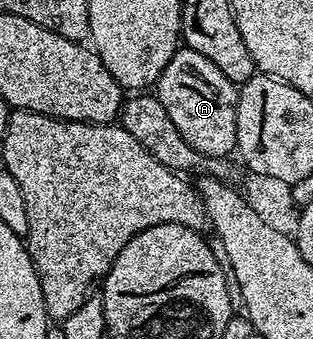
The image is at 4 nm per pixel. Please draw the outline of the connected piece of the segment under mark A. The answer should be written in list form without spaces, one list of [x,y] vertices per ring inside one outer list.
[[[181,46],[167,62],[163,74],[155,85],[155,95],[163,102],[163,110],[171,114],[175,130],[183,134],[195,151],[205,156],[228,157],[237,147],[237,98],[238,85],[232,84],[203,54]]]

